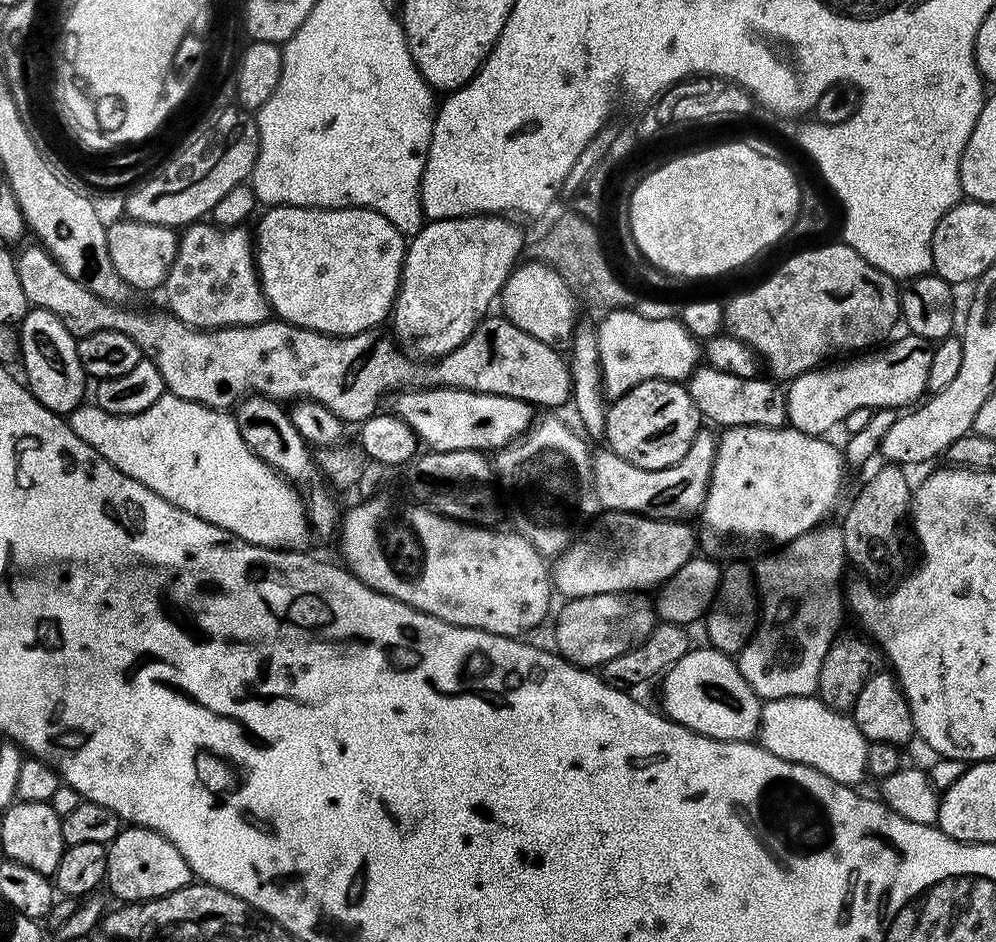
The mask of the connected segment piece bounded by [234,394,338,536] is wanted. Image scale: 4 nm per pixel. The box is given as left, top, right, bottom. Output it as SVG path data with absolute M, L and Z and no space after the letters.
M249 394L235 405L234 419L242 434L242 442L246 442L248 449L275 468L301 493L306 494L306 511L311 531L320 536L328 536L331 532L333 535L338 528L336 504L320 481L320 472L316 469L315 458L312 457L313 449L304 441L302 434L294 430L294 422L288 417L287 411L270 396Z

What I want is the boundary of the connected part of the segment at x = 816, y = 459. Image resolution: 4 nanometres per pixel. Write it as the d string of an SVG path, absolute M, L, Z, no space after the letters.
M742 426L723 429L716 441L712 477L702 509L702 517L704 516L709 534L717 536L724 548L732 547L736 552L760 554L788 544L794 538L823 525L824 515L835 506L836 499L840 496L840 475L846 472L841 449L837 445L835 448L830 441L824 439L802 434L791 426Z

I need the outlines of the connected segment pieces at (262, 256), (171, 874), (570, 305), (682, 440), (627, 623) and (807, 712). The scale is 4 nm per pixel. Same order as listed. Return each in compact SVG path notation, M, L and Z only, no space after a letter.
M277 204L269 207L268 212L254 228L254 255L256 271L260 274L260 287L263 288L273 313L287 324L309 328L315 332L325 332L331 336L353 336L363 332L372 332L380 323L389 319L392 305L396 303L396 291L400 288L400 275L404 269L406 237L404 233L390 223L382 214L369 208L303 208L289 204Z
M135 826L121 827L120 833L112 839L108 849L108 874L106 877L107 887L112 887L114 895L120 902L139 902L162 898L166 894L174 894L174 890L182 890L187 884L193 883L192 867L186 862L182 854L178 854L171 842L160 832L149 828L137 828Z
M529 259L528 264L524 263L517 263L504 283L504 289L500 291L498 304L504 307L502 315L505 320L518 326L518 330L526 330L526 334L538 338L538 342L546 342L546 346L557 350L567 349L578 323L577 297L568 283L543 260Z
M647 380L611 401L604 417L607 447L642 470L674 466L702 430L702 417L687 387L674 380Z
M615 592L569 599L556 620L555 651L569 664L589 670L618 658L618 654L641 644L658 623L653 601L646 597L635 592Z
M815 695L763 701L758 743L778 758L805 764L826 774L834 782L849 786L859 785L860 775L864 772L864 759L868 756L864 749L864 735L851 715L835 712Z

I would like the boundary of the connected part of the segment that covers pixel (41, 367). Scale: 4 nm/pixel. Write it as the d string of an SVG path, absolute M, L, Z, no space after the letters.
M29 307L28 313L18 325L18 335L20 338L20 355L19 363L24 363L24 376L26 387L32 393L46 410L57 414L67 414L85 403L84 367L82 362L78 362L78 346L76 345L77 337L62 326L50 310Z

